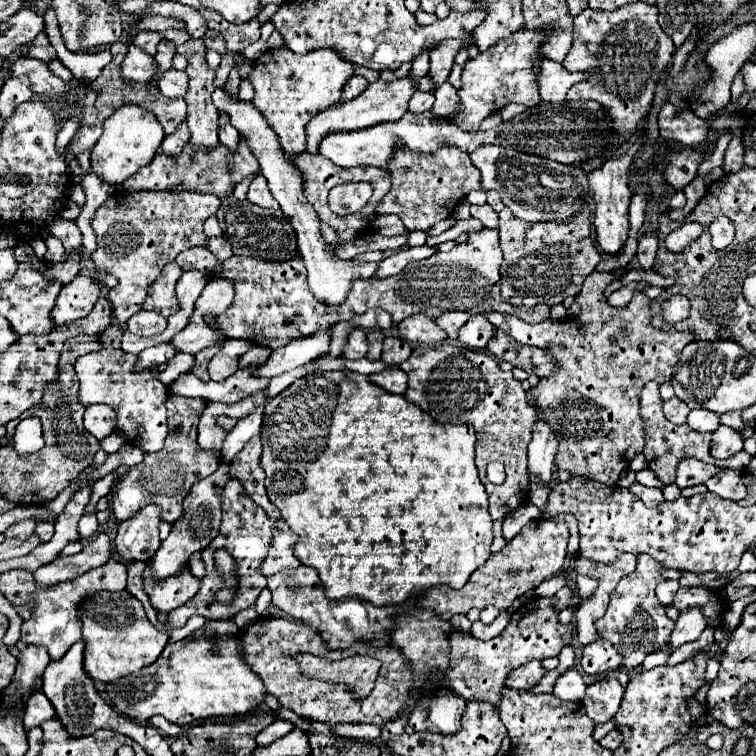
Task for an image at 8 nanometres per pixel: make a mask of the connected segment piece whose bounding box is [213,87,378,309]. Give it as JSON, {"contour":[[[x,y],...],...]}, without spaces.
{"contour":[[[217,87],[213,91],[213,103],[219,111],[225,111],[229,115],[231,125],[247,139],[247,145],[251,147],[253,155],[257,157],[257,161],[261,165],[261,173],[267,179],[271,193],[279,201],[283,213],[291,217],[291,223],[293,223],[293,229],[297,235],[297,247],[299,247],[299,253],[301,253],[305,267],[307,267],[309,289],[329,309],[341,307],[347,299],[347,293],[351,291],[351,283],[355,283],[355,279],[369,279],[375,273],[378,264],[363,263],[359,259],[343,261],[331,253],[329,245],[323,241],[323,237],[319,233],[319,217],[303,193],[301,171],[297,171],[295,163],[289,161],[289,157],[285,155],[285,151],[279,143],[279,135],[275,135],[271,125],[267,123],[265,115],[259,113],[251,101],[241,101],[237,95],[229,95],[225,91],[225,87]]]}

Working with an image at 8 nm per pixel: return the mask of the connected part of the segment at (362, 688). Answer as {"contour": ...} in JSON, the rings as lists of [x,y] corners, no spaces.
{"contour":[[[301,653],[299,657],[301,671],[307,677],[319,677],[331,683],[345,683],[349,691],[357,697],[367,697],[373,689],[377,671],[381,667],[379,659],[373,657],[349,657],[341,661],[329,661],[323,657],[315,657],[311,653]]]}

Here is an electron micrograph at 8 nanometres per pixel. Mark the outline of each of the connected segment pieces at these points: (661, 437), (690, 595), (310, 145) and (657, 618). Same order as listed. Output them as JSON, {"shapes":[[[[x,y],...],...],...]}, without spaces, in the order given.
{"shapes":[[[[649,381],[643,387],[641,393],[641,417],[645,421],[645,449],[643,455],[647,459],[647,467],[657,475],[657,479],[663,485],[675,483],[675,467],[679,465],[679,459],[699,459],[711,465],[719,465],[719,467],[729,467],[729,469],[745,469],[751,461],[751,455],[747,455],[745,451],[739,451],[737,455],[733,455],[731,459],[715,459],[709,453],[709,443],[711,443],[711,433],[699,433],[689,429],[689,425],[675,425],[671,421],[665,419],[663,415],[663,401],[659,397],[659,383]]],[[[681,587],[673,605],[679,611],[699,607],[707,619],[707,625],[711,627],[715,623],[723,623],[723,613],[729,607],[729,599],[723,595],[723,591],[713,591],[707,587]]],[[[377,79],[375,83],[371,83],[363,91],[363,95],[355,97],[353,101],[343,101],[343,103],[331,105],[325,111],[317,113],[307,123],[307,127],[305,127],[305,133],[307,133],[307,149],[305,149],[305,153],[319,155],[319,143],[329,133],[357,131],[357,129],[373,127],[375,123],[385,123],[385,121],[397,121],[397,119],[401,119],[401,115],[407,111],[407,103],[409,103],[411,95],[413,95],[413,81],[411,79],[397,79],[393,83],[387,83],[383,79]]],[[[637,555],[637,571],[619,581],[619,585],[611,593],[605,615],[595,621],[597,633],[613,643],[613,647],[623,655],[627,669],[639,667],[647,653],[665,645],[669,631],[673,629],[673,621],[667,617],[665,607],[655,595],[655,587],[665,581],[661,571],[661,563],[655,563],[655,559],[651,559],[649,555]]]]}

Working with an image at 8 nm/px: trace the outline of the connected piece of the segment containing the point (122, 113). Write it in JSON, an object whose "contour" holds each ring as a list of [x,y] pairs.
{"contour":[[[123,105],[105,121],[103,135],[91,149],[91,169],[101,177],[101,181],[121,185],[131,175],[135,175],[139,167],[145,167],[155,157],[163,137],[163,127],[153,113],[139,105]]]}

